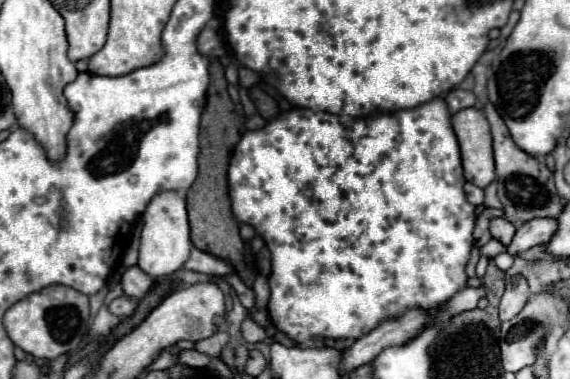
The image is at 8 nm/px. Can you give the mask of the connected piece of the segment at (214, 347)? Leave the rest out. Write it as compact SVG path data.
M216 331L212 337L198 341L198 343L196 343L196 349L198 349L200 353L210 355L210 357L218 357L220 351L222 351L222 347L228 343L228 339L230 339L228 333L224 333L224 331Z

